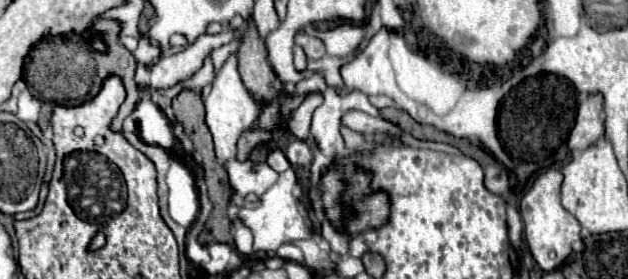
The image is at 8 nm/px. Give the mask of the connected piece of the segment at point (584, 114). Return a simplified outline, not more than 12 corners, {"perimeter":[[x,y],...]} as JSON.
{"perimeter":[[603,98],[581,102],[567,140],[571,152],[585,150],[603,136]]}

